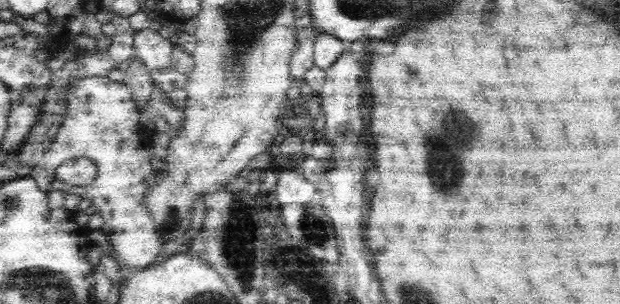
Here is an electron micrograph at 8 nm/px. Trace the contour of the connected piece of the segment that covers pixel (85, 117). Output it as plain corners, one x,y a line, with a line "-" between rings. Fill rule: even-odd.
90,75
81,79
72,79
65,88
67,88
67,93
65,94
64,120
58,129
54,142
50,144
46,156
30,171
29,176
37,182
38,188
41,188
42,192
49,193
61,190
92,200
91,204
96,206
97,212
100,213
100,216
103,216
102,232
104,232
110,246
113,246
113,253
110,257
118,262
120,274
124,275
120,280
124,282
132,275
160,261
174,248
158,234
145,205
145,192
152,186
152,182
155,183
154,178
157,175
157,170
152,169
150,165
150,155
152,154
151,132
144,130
139,124
140,110
133,101
130,89
122,80
112,81
106,75
-
84,157
94,161
96,169
98,169
92,184
74,186
58,180
58,177
56,177
58,167
68,160

